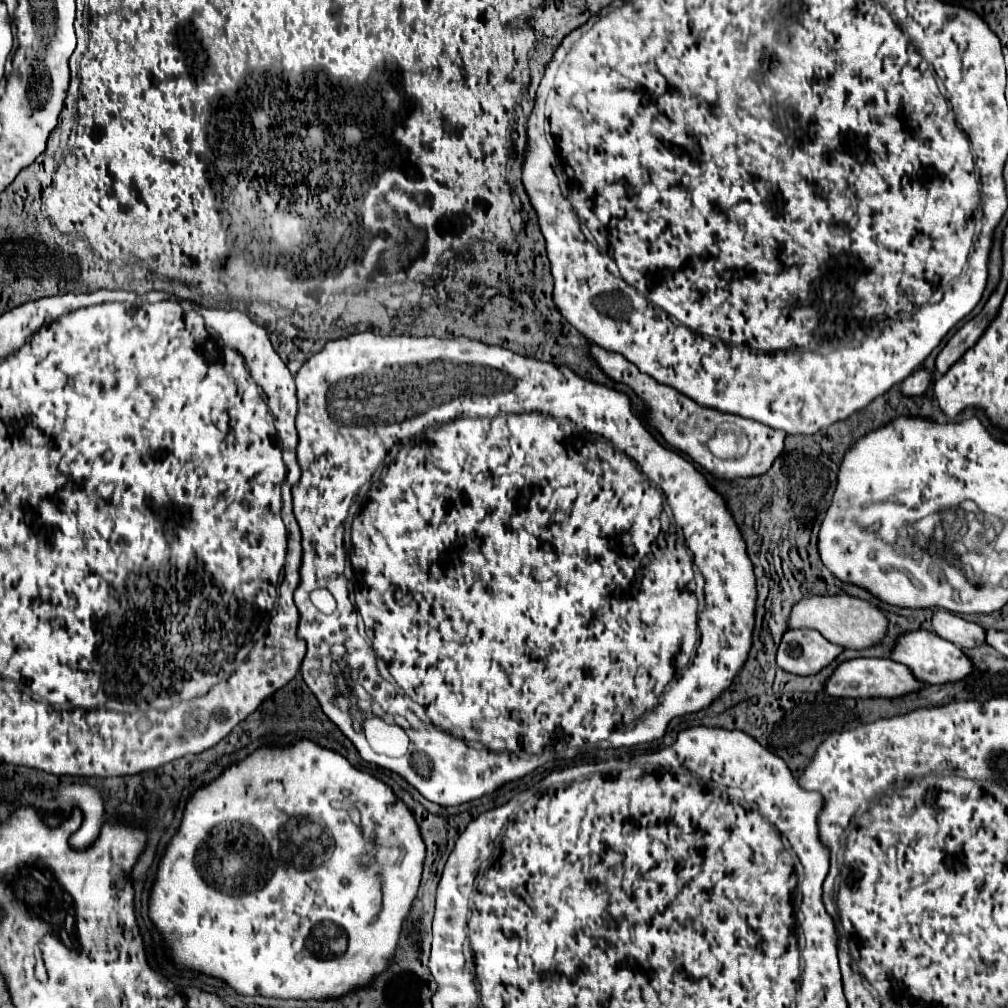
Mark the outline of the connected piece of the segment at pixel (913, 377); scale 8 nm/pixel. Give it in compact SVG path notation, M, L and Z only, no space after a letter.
M918 368L902 382L902 392L906 396L920 396L926 392L930 380L932 380L932 372L928 368Z

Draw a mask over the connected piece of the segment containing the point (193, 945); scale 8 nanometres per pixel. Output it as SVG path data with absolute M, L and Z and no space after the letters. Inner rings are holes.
M298 740L286 748L260 748L252 752L246 760L224 770L224 774L220 774L216 782L192 794L192 798L186 804L180 830L172 838L172 842L166 848L166 854L160 860L150 898L150 918L168 940L172 948L172 958L180 968L192 968L222 978L238 994L246 996L262 994L284 1000L340 998L354 986L366 986L366 982L370 982L374 974L380 974L380 970L386 968L386 962L390 962L390 954L394 954L402 922L410 914L410 906L418 892L418 882L422 878L422 862L424 840L420 838L418 824L412 812L394 798L392 790L384 782L356 770L354 766L348 764L344 756L326 750L314 744L312 740ZM320 822L332 832L332 844L326 846L326 852L324 850L320 852L320 846L316 846L318 854L310 854L310 826L312 824L320 826Z

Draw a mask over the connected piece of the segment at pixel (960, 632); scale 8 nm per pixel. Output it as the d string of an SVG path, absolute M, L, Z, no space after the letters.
M944 610L934 612L932 626L934 626L934 632L938 636L954 642L960 648L976 648L976 646L982 646L986 640L982 626L968 622L956 614L944 612Z

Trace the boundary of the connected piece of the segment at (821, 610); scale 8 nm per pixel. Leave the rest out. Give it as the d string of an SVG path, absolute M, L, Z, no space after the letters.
M848 594L804 598L802 602L794 606L788 624L790 628L814 628L822 632L830 642L844 646L844 648L854 648L854 650L876 646L888 634L888 618L870 602L848 596Z

